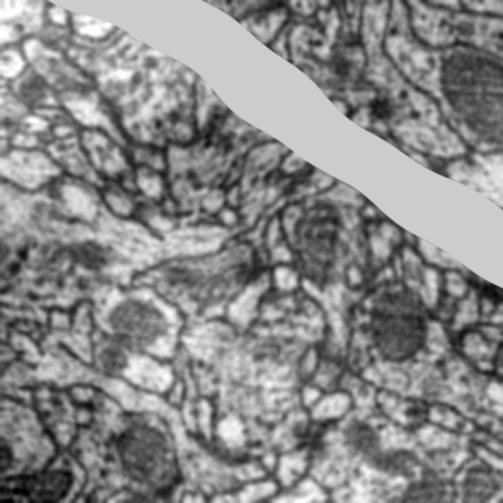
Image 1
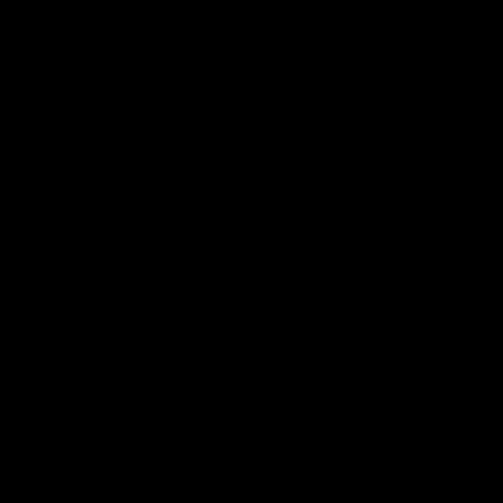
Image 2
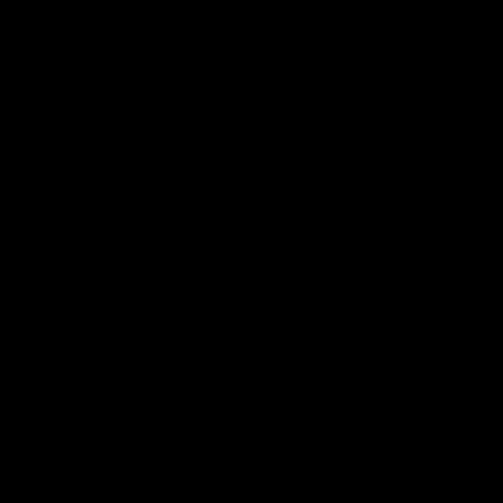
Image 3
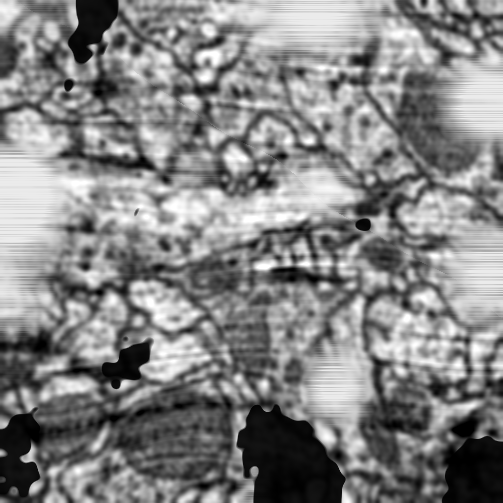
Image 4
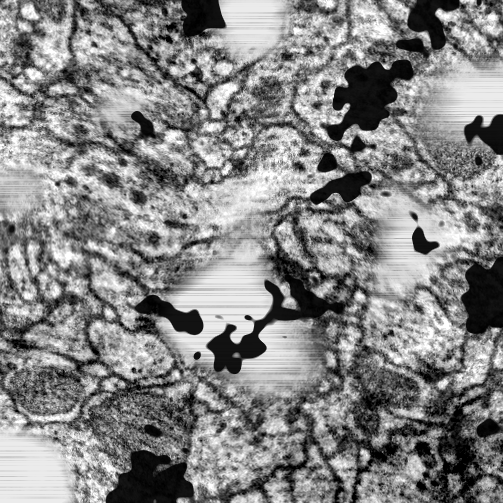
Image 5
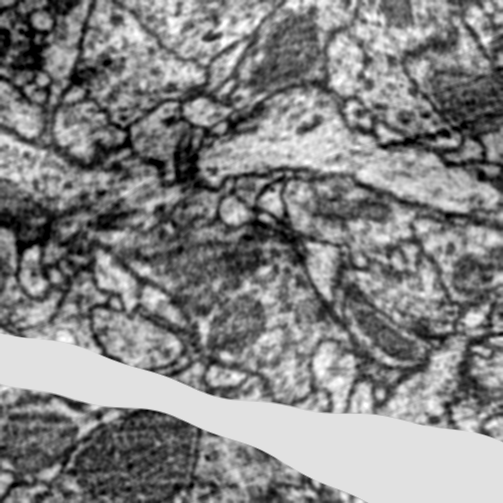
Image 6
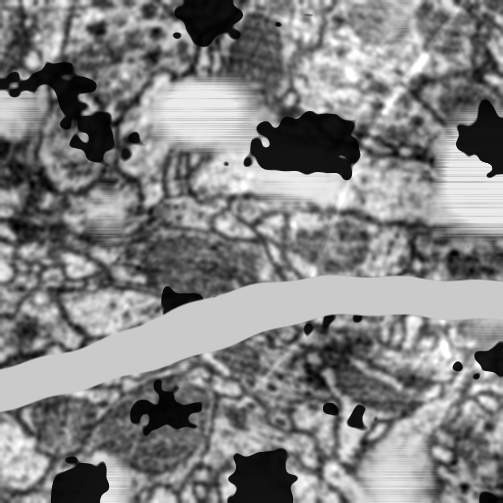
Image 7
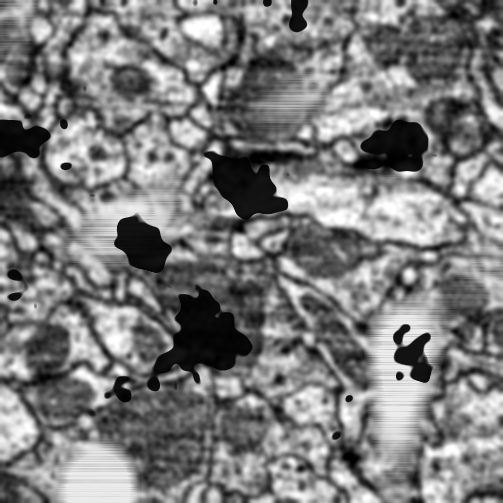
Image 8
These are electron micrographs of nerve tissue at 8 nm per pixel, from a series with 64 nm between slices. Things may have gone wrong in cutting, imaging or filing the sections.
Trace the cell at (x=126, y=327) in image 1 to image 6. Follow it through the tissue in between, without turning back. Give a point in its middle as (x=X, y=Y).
(x=108, y=273)

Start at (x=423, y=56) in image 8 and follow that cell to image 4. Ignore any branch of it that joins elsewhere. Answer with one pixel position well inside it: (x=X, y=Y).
(x=330, y=94)

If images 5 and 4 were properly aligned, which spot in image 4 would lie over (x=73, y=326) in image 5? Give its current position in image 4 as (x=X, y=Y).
(x=102, y=337)

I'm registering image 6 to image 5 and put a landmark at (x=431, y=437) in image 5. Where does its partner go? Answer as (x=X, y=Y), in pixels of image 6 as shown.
(x=446, y=386)

